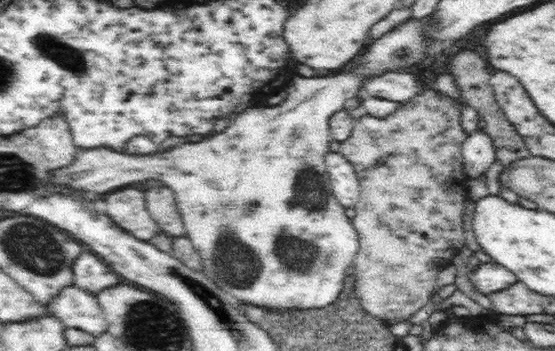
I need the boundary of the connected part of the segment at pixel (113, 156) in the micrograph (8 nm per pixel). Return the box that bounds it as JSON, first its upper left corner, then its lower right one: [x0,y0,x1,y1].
[47,16,432,311]

